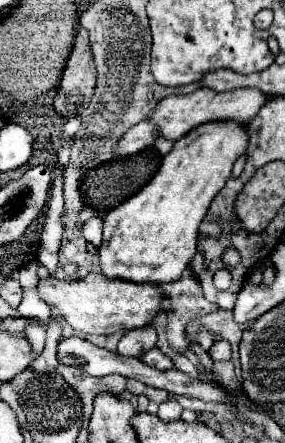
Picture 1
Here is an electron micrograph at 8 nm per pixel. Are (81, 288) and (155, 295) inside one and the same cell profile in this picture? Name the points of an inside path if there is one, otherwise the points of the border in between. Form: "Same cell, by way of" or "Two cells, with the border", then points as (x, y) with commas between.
Same cell, by way of (154, 293)

